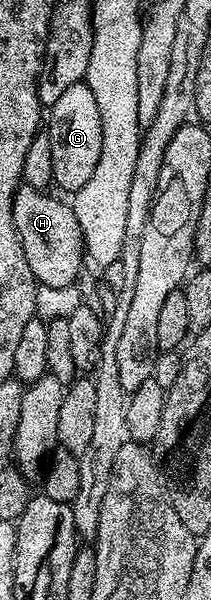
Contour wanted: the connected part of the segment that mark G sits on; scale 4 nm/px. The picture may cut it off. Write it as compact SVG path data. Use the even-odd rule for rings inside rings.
M85 82L72 85L56 97L56 101L48 108L48 134L52 141L52 177L54 178L53 186L59 187L62 191L73 193L79 191L88 180L86 175L92 175L96 169L96 161L100 161L100 109L96 109L96 97L86 87Z

